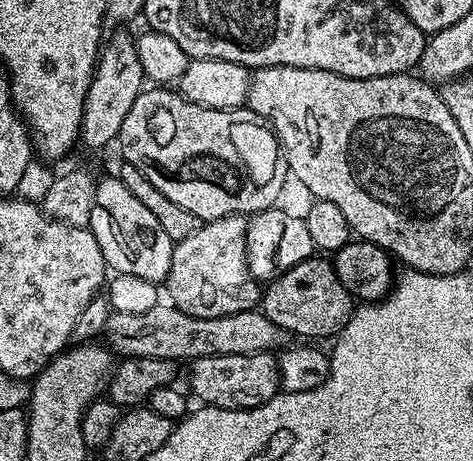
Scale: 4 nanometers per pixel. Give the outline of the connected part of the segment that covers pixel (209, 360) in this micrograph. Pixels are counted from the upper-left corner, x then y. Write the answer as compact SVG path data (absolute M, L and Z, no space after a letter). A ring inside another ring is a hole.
M271 352L214 354L191 361L189 368L191 395L210 408L257 408L281 391L278 360Z

